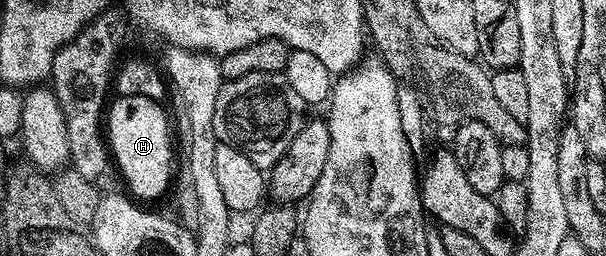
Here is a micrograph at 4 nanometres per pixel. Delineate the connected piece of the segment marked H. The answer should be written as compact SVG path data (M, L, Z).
M141 95L116 96L114 100L115 102L113 100L110 102L105 113L105 137L109 142L110 156L114 164L115 161L119 164L128 187L132 189L130 192L136 198L139 196L140 202L151 203L147 201L161 196L171 181L173 129L169 124L168 110L163 110L164 106L160 102L145 99Z

